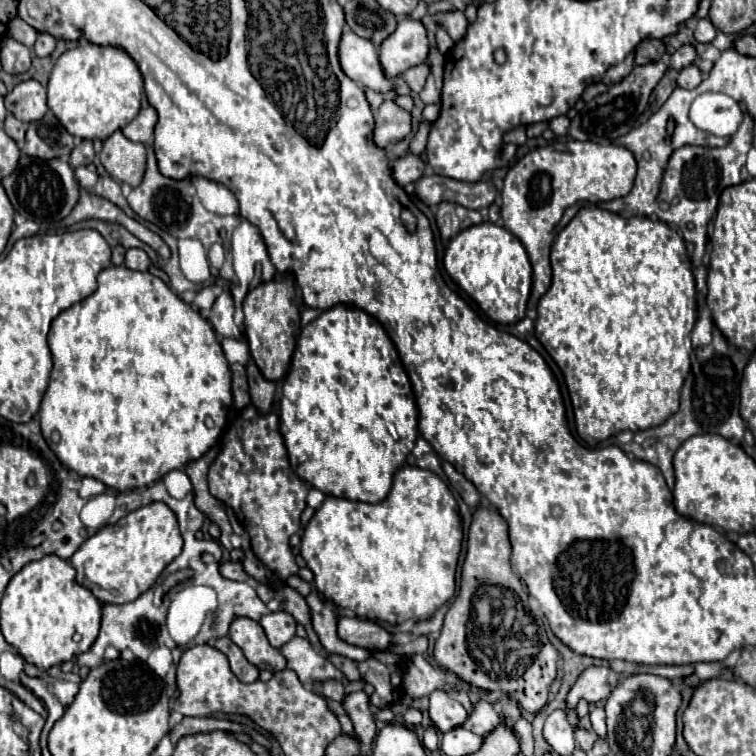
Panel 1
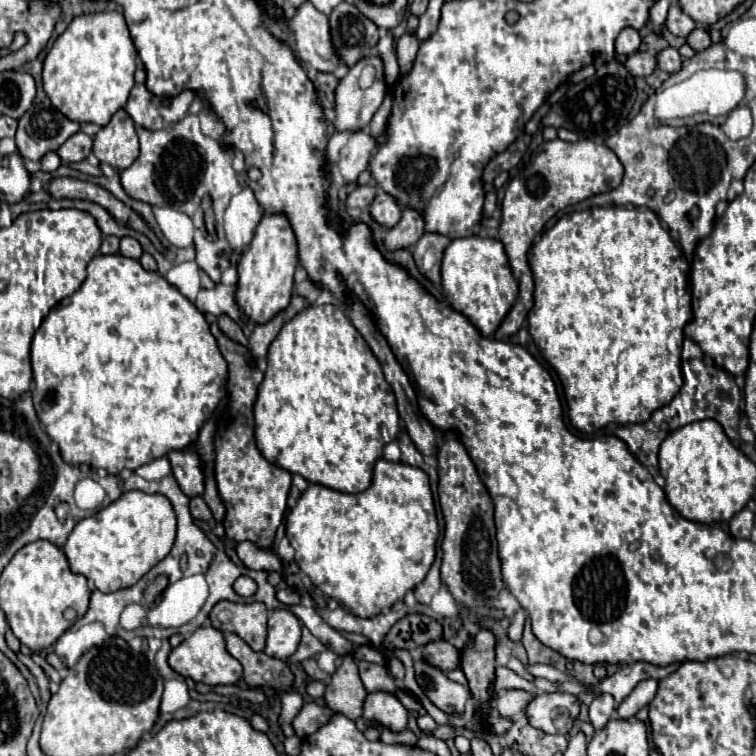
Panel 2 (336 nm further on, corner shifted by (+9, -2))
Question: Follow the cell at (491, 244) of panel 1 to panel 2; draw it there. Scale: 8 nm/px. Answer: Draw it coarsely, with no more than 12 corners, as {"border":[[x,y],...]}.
{"border":[[450,241],[442,291],[492,337],[518,297],[504,245]]}

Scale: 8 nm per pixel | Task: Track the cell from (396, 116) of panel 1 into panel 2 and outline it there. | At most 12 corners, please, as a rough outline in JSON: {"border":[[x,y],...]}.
{"border":[[366,129],[350,135],[336,163],[344,183],[368,169],[374,139]]}

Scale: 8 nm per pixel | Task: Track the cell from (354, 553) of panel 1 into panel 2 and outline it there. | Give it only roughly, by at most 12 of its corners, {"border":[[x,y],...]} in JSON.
{"border":[[378,459],[372,485],[312,483],[286,515],[294,561],[374,617],[428,573],[428,475]]}

